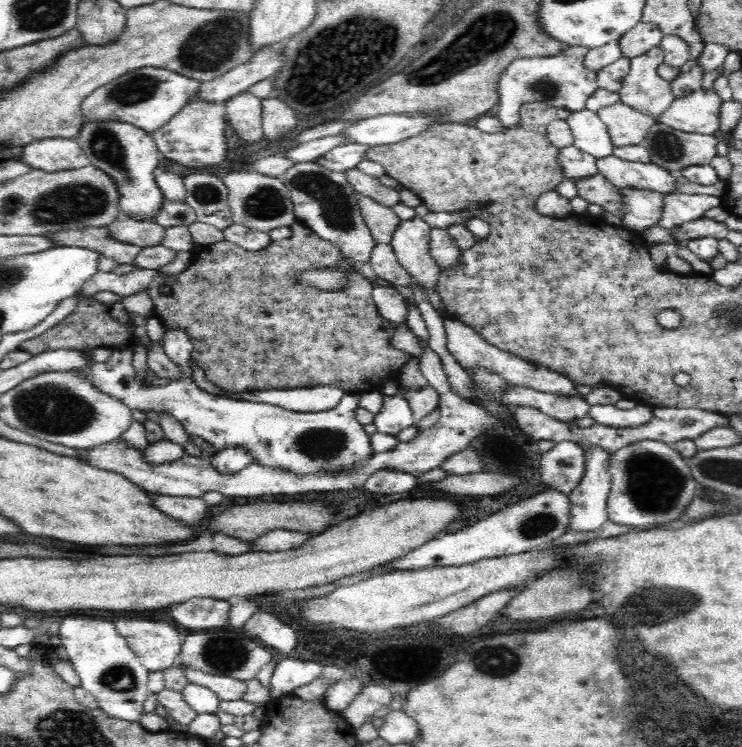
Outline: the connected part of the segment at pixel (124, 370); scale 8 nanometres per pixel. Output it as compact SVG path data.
M170 328L167 329L167 331L164 333L164 336L162 338L163 341L163 349L165 354L179 367L182 371L182 376L175 381L170 381L169 384L164 384L164 386L153 386L145 384L143 380L136 381L136 372L134 371L134 367L132 367L132 356L134 356L134 347L135 342L128 343L127 345L121 346L120 348L112 349L111 357L107 362L100 362L92 364L92 366L88 366L88 368L80 368L80 370L74 370L74 371L80 371L80 373L84 373L100 391L112 396L112 398L116 398L128 405L130 407L130 410L142 410L148 412L149 410L154 410L158 414L171 414L176 418L178 421L180 421L186 431L186 434L188 434L188 446L186 446L186 453L190 456L201 456L203 455L202 451L196 444L194 444L194 436L196 438L202 438L202 440L205 440L206 442L209 442L215 450L218 450L219 452L224 452L228 448L246 448L252 455L252 459L254 459L254 462L256 464L260 464L262 466L268 466L268 467L274 467L274 468L282 468L290 471L294 471L294 473L302 473L302 474L310 474L315 473L318 471L334 471L334 473L339 473L340 471L349 471L354 465L357 465L362 459L367 459L370 455L374 454L372 451L372 444L369 439L369 434L364 430L364 425L362 425L357 419L356 419L356 413L354 413L354 410L357 408L359 404L359 397L360 393L343 393L342 400L340 400L340 404L336 406L336 408L332 408L332 410L322 410L322 412L294 412L293 410L288 410L285 408L282 408L281 406L272 406L272 404L266 404L264 402L250 402L246 400L240 400L240 399L231 399L230 397L224 397L220 395L213 395L212 393L208 393L207 391L200 389L196 383L194 383L194 380L192 379L192 368L190 367L190 360L191 360L191 350L193 348L193 341L191 338L187 335L187 332L185 331L185 328Z

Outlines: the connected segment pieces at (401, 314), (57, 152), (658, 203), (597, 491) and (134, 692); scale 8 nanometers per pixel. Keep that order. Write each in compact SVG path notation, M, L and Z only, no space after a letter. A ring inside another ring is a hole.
M374 284L372 298L378 307L378 315L382 319L391 322L395 328L407 326L409 308L407 308L407 302L398 288Z
M42 138L23 147L21 161L46 173L80 169L90 165L77 139Z
M634 188L620 190L623 204L627 208L627 214L623 216L621 225L636 232L656 227L663 214L662 208L666 196L650 190Z
M579 444L579 446L583 446L584 454L586 454L586 468L584 468L584 476L582 476L580 484L578 484L578 486L576 486L576 488L574 488L574 490L572 490L572 492L568 495L569 498L568 530L576 531L598 530L598 527L602 526L602 523L605 523L609 519L607 511L607 500L609 490L611 487L611 476L609 475L607 468L609 465L609 458L611 457L611 454L600 448L586 446L583 444Z
M66 617L60 622L58 635L61 646L70 656L70 663L82 680L81 687L94 696L101 710L110 717L139 723L144 713L144 702L150 694L148 680L151 672L129 648L127 640L114 625L114 620Z

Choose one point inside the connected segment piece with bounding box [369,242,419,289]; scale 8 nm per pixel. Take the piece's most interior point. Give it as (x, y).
(383, 260)

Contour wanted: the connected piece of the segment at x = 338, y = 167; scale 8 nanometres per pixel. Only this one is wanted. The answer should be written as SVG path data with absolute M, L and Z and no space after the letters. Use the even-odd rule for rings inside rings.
M349 142L342 146L334 146L332 150L316 158L314 162L332 171L346 171L357 167L370 148L371 146L368 145Z

